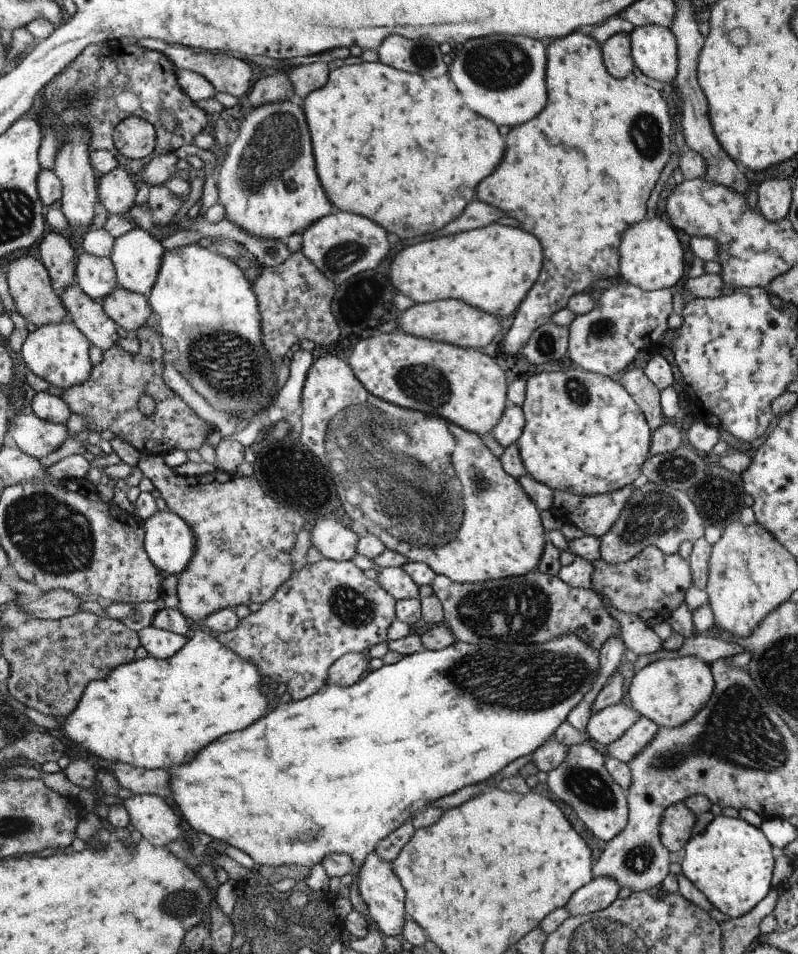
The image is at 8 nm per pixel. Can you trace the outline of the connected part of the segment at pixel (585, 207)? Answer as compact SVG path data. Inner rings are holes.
M574 32L566 38L554 40L548 48L547 69L546 69L546 86L548 86L548 104L546 108L530 122L516 126L510 130L510 134L506 136L506 152L504 158L500 162L500 166L494 170L494 174L483 178L482 182L476 187L476 194L482 202L488 202L504 212L508 212L508 216L516 218L522 222L522 228L530 234L534 234L540 242L542 242L543 261L539 277L536 279L534 286L528 291L525 299L519 304L518 312L512 320L512 326L506 334L504 334L503 348L501 352L505 352L505 357L514 356L520 353L522 347L529 341L532 333L543 324L550 323L550 317L556 311L567 307L570 297L576 293L582 293L590 290L590 284L598 283L609 277L616 276L619 272L619 246L622 235L634 224L642 222L646 219L646 202L652 194L660 173L670 156L674 153L674 139L672 136L672 124L670 123L670 112L666 100L660 95L660 91L648 86L640 81L634 73L630 73L624 78L614 78L606 68L603 61L603 52L597 40L590 40L590 36L582 34L582 32Z

